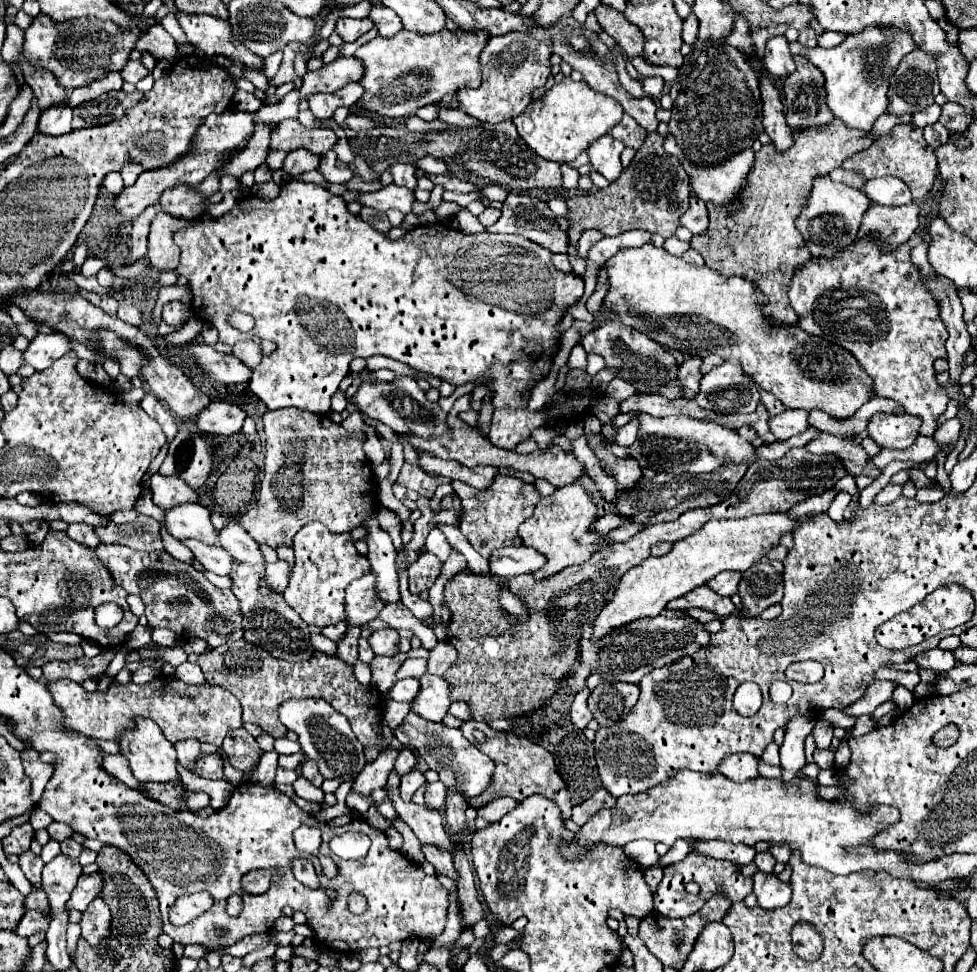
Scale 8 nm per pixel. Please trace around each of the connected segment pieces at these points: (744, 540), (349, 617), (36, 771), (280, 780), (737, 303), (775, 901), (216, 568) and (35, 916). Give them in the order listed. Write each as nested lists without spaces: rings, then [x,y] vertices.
[[[759,514],[759,516],[755,516],[755,518],[741,518],[741,520],[711,520],[711,522],[707,522],[701,530],[697,530],[695,534],[691,534],[691,536],[687,536],[687,538],[683,538],[683,540],[679,540],[679,542],[675,542],[673,544],[673,550],[669,552],[669,554],[665,554],[665,556],[659,556],[659,558],[653,558],[653,556],[649,556],[649,558],[645,558],[639,566],[635,566],[635,568],[631,568],[627,574],[623,574],[623,578],[621,578],[621,582],[619,582],[619,586],[617,586],[617,590],[615,590],[615,596],[613,596],[613,600],[609,602],[609,604],[605,604],[605,608],[601,610],[601,614],[595,618],[595,622],[593,622],[593,640],[599,640],[601,638],[601,634],[607,634],[609,630],[613,630],[613,628],[617,628],[617,626],[623,626],[623,624],[627,624],[627,622],[633,622],[633,620],[637,620],[637,618],[645,618],[645,616],[657,616],[657,614],[661,614],[661,610],[667,606],[667,602],[671,602],[671,600],[675,600],[675,598],[679,598],[679,596],[683,596],[683,594],[687,594],[687,592],[691,592],[693,588],[697,588],[697,586],[703,586],[703,584],[707,584],[711,578],[715,578],[719,572],[723,572],[723,570],[739,570],[739,572],[745,572],[745,570],[749,570],[755,562],[759,562],[759,558],[763,558],[765,556],[765,552],[773,546],[773,544],[777,544],[779,542],[779,536],[783,534],[783,532],[791,532],[799,522],[801,522],[803,518],[799,518],[799,520],[791,520],[791,518],[787,518],[787,514]]]
[[[371,574],[355,580],[345,590],[345,622],[349,626],[361,626],[377,618],[383,602],[375,598],[375,578]]]
[[[31,748],[21,752],[21,760],[23,760],[25,774],[31,778],[31,798],[37,804],[41,794],[43,794],[43,788],[45,788],[47,780],[53,774],[53,766],[51,764],[43,764],[39,760],[39,754],[35,750],[31,750]]]
[[[280,766],[277,767],[275,772],[276,784],[292,785],[293,782],[298,778],[295,770],[288,770]]]
[[[651,242],[639,248],[623,248],[611,256],[603,266],[607,266],[607,296],[603,298],[601,310],[593,324],[605,324],[611,316],[617,316],[625,326],[647,334],[665,348],[677,350],[685,356],[707,358],[709,354],[719,354],[723,360],[733,356],[739,358],[745,374],[751,374],[759,388],[775,394],[785,408],[803,408],[803,410],[823,410],[837,418],[851,418],[865,402],[873,396],[873,380],[859,366],[859,362],[847,362],[847,350],[829,344],[821,336],[807,334],[799,326],[775,328],[761,314],[759,302],[765,302],[761,292],[743,278],[725,278],[707,266],[691,266],[685,260],[669,254],[665,248],[655,248]]]
[[[757,872],[753,876],[753,894],[763,910],[777,910],[791,902],[791,886],[781,882],[775,874]]]
[[[185,540],[185,546],[191,548],[193,556],[211,572],[221,574],[221,576],[229,576],[233,570],[233,558],[231,554],[221,548],[221,546],[209,546],[205,542],[197,542],[197,540]]]
[[[29,910],[29,912],[25,912],[25,916],[19,920],[19,924],[17,924],[17,928],[15,928],[13,932],[19,934],[19,936],[23,936],[23,938],[27,938],[27,936],[31,936],[31,934],[35,934],[35,932],[47,930],[47,922],[49,922],[49,920],[51,920],[49,914],[39,914],[39,912],[35,912],[35,910]]]

